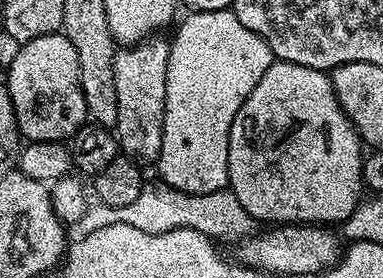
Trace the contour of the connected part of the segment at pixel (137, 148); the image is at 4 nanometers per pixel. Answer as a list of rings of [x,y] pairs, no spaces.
[[[152,37],[116,50],[113,77],[117,81],[117,121],[113,134],[120,152],[140,165],[158,164],[165,125],[165,81],[169,69],[170,42]]]

